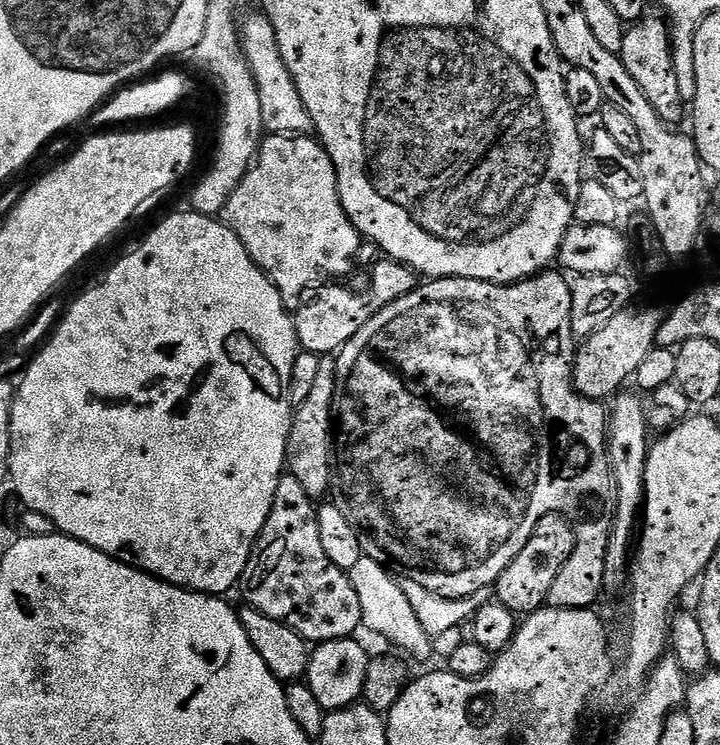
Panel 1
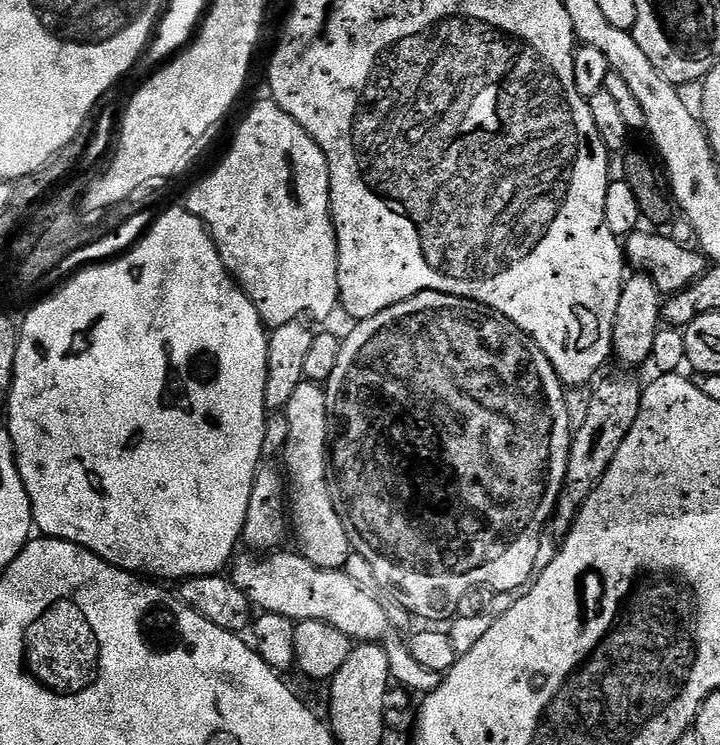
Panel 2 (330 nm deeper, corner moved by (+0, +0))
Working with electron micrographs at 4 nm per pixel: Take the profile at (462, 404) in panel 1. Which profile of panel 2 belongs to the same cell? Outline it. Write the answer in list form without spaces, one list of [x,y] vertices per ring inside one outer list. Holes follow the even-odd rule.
[[[419,292],[409,300],[382,310],[382,314],[374,314],[374,318],[359,321],[355,327],[349,336],[343,337],[342,354],[338,354],[334,374],[330,374],[324,388],[330,437],[328,493],[334,502],[334,510],[338,510],[338,518],[342,518],[342,526],[346,526],[353,553],[370,562],[377,585],[381,589],[389,588],[403,611],[428,620],[424,622],[440,622],[436,620],[451,617],[462,594],[474,586],[486,586],[497,594],[519,593],[537,571],[540,539],[556,509],[574,439],[566,385],[558,378],[550,358],[546,358],[539,346],[522,329],[514,326],[510,318],[498,314],[490,306],[454,294]]]

